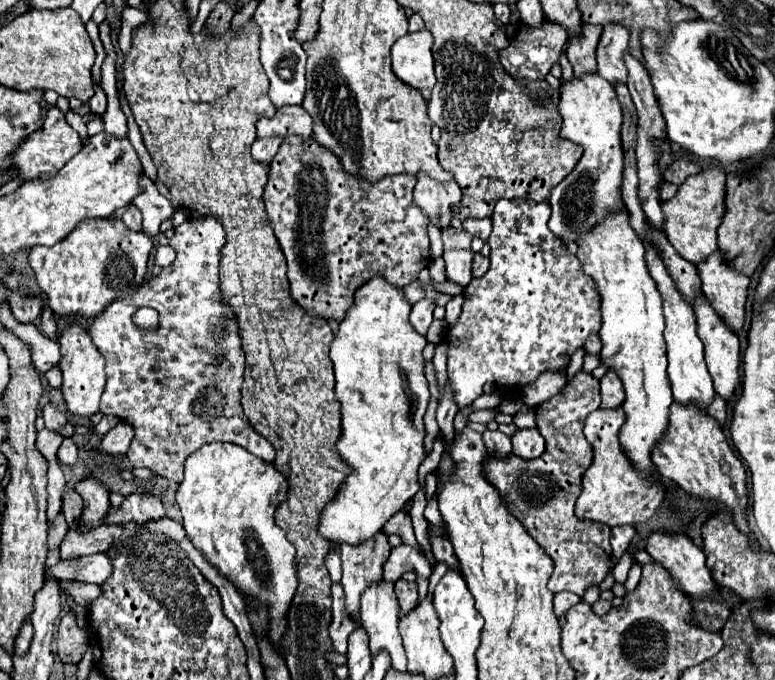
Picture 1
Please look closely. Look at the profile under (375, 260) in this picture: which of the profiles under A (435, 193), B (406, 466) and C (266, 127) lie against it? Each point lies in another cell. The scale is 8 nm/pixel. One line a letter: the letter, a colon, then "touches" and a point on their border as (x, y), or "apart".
A: touches (416, 204)
B: touches (366, 282)
C: touches (299, 136)

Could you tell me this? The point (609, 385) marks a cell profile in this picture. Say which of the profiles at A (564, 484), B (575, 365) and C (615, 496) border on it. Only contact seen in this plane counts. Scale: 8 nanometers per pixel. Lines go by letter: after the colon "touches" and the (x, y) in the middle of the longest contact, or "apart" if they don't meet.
A: touches (600, 394)
B: apart
C: touches (610, 409)

